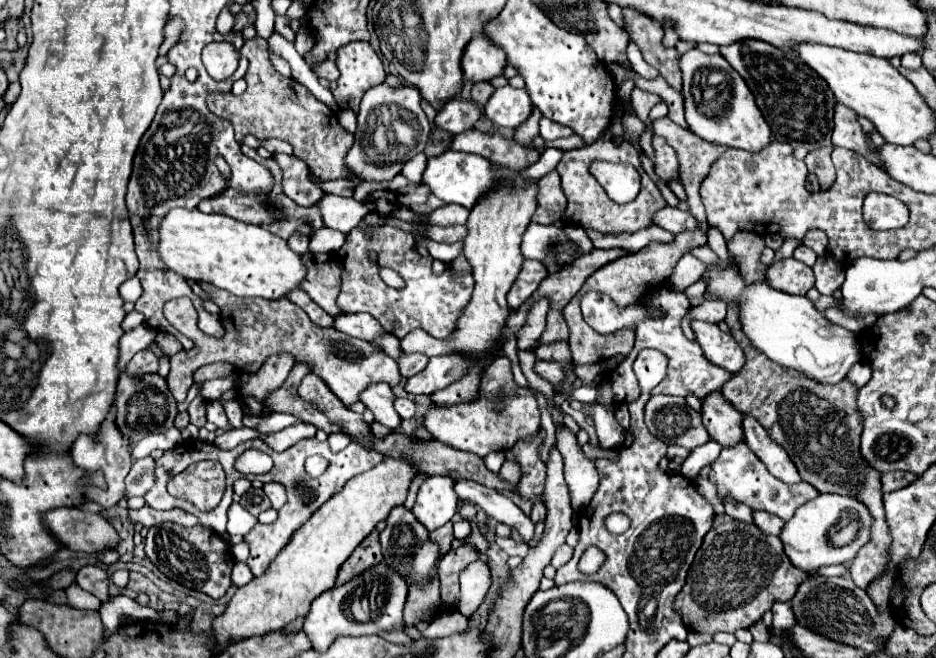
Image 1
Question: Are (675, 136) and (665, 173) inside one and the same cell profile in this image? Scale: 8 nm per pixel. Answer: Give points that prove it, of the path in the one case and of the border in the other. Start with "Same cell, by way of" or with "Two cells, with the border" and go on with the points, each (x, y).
Two cells, with the border (654, 135), (661, 136), (662, 138), (664, 138), (664, 140), (666, 140), (666, 142), (676, 151), (677, 161), (679, 162), (678, 178)

